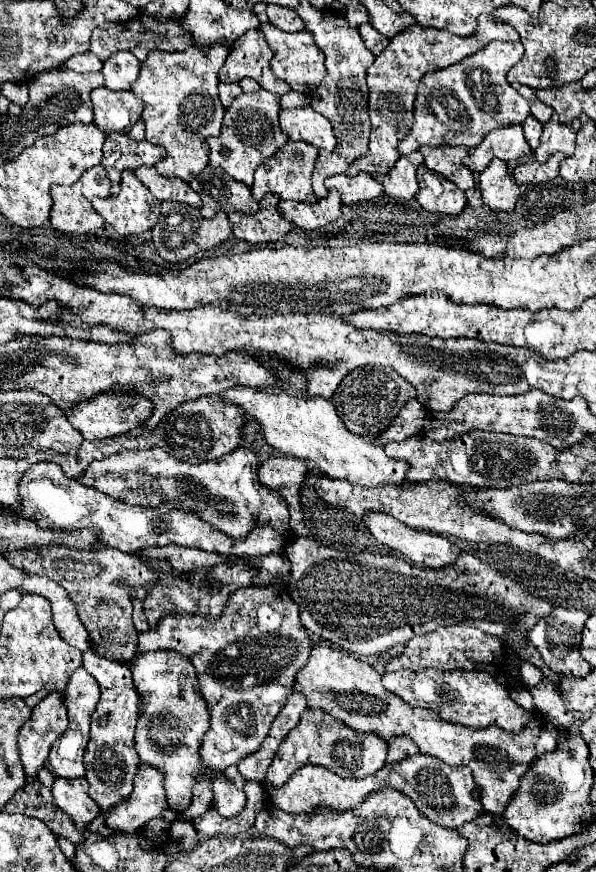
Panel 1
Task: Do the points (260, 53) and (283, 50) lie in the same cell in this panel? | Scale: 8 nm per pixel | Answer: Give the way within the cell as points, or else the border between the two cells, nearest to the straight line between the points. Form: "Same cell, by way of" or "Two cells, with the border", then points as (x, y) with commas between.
Two cells, with the border (259, 28), (273, 53), (272, 60), (270, 61), (272, 73), (278, 79), (288, 83), (291, 90)

